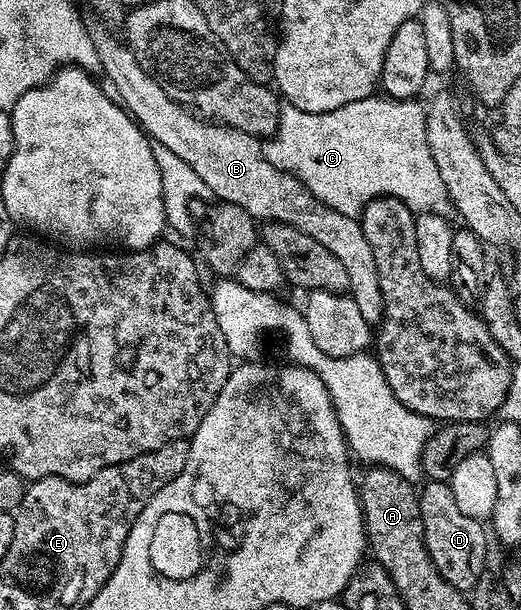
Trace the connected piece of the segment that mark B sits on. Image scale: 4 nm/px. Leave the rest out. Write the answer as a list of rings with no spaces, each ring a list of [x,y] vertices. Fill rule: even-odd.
[[[97,30],[92,37],[98,49],[99,70],[103,77],[115,82],[122,93],[124,110],[139,123],[145,135],[153,143],[166,145],[170,153],[182,157],[182,161],[186,161],[186,165],[190,165],[190,169],[202,177],[205,188],[216,194],[219,202],[238,205],[257,221],[290,225],[314,237],[318,245],[326,245],[326,249],[330,249],[330,253],[342,261],[348,278],[348,291],[362,317],[366,317],[370,325],[379,324],[384,314],[382,289],[378,285],[374,255],[370,253],[370,243],[362,233],[359,218],[338,213],[338,209],[330,209],[330,205],[322,205],[322,201],[318,201],[318,197],[314,197],[310,189],[302,185],[302,181],[270,165],[257,136],[193,113],[185,104],[169,95],[162,84],[154,81],[154,77],[150,77],[142,65],[138,65],[127,42],[120,40],[119,43],[114,36],[107,35],[112,33],[104,31]]]

